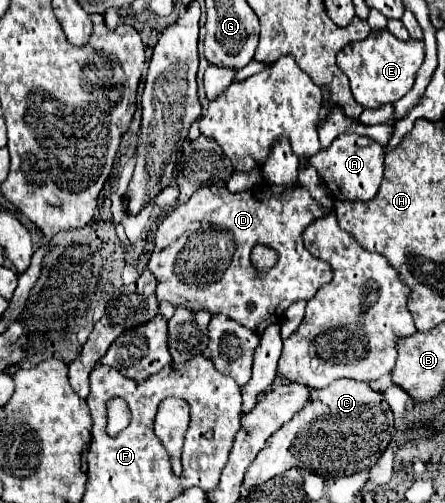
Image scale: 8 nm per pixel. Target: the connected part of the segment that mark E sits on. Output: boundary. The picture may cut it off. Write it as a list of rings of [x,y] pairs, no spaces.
[[[388,30],[378,36],[370,34],[370,38],[362,42],[354,42],[344,46],[338,52],[338,68],[348,76],[352,94],[362,108],[380,108],[384,104],[394,104],[414,86],[416,72],[424,60],[424,42],[408,40],[402,42],[394,38]]]

